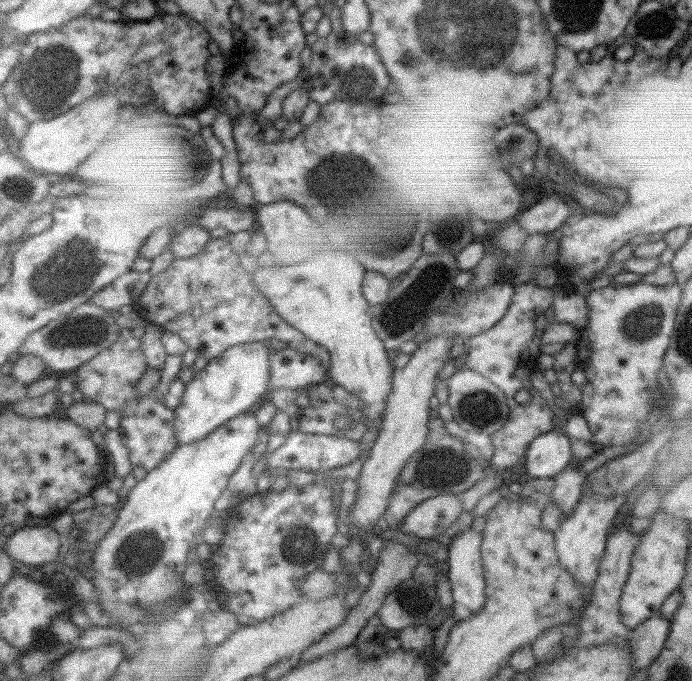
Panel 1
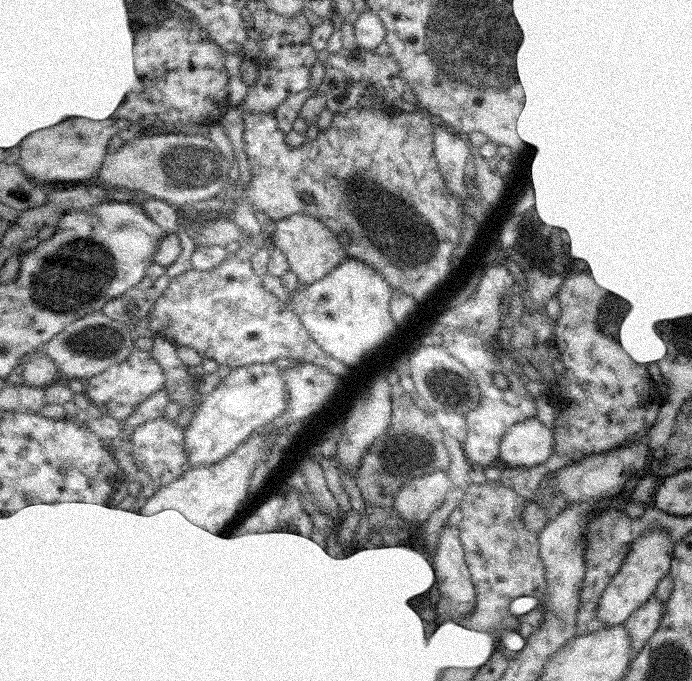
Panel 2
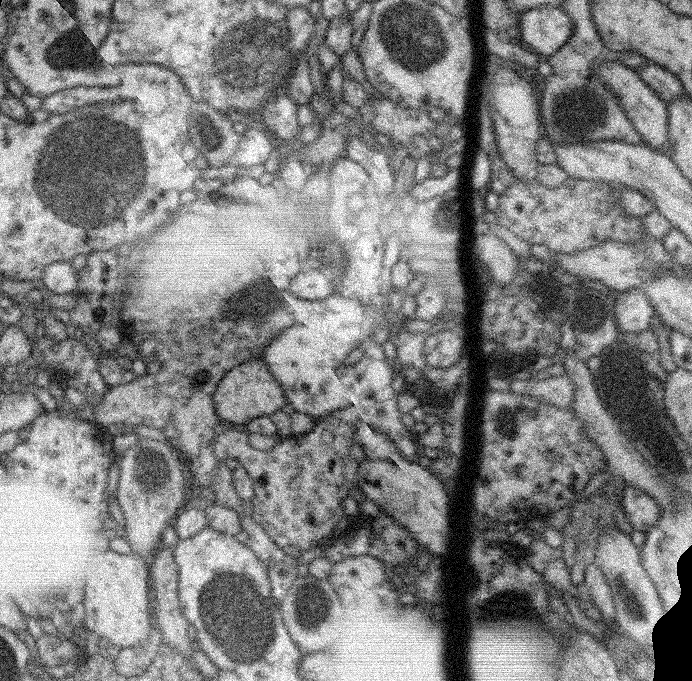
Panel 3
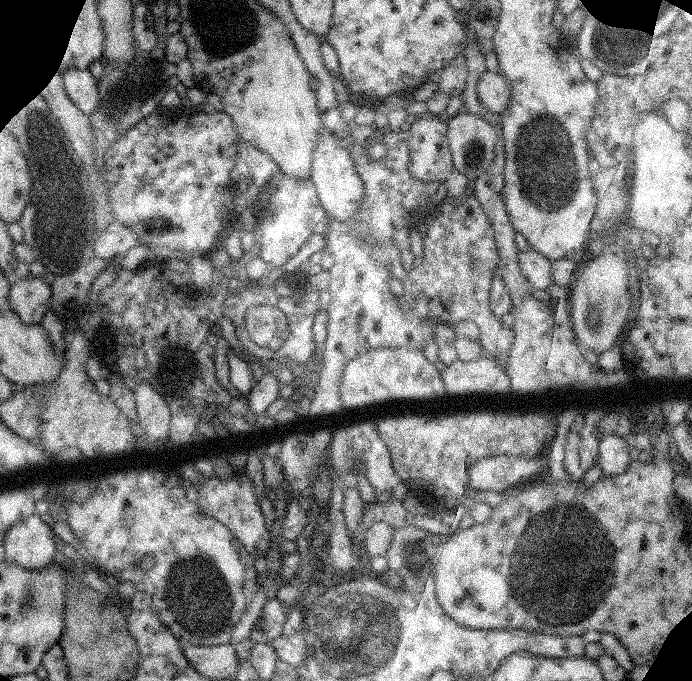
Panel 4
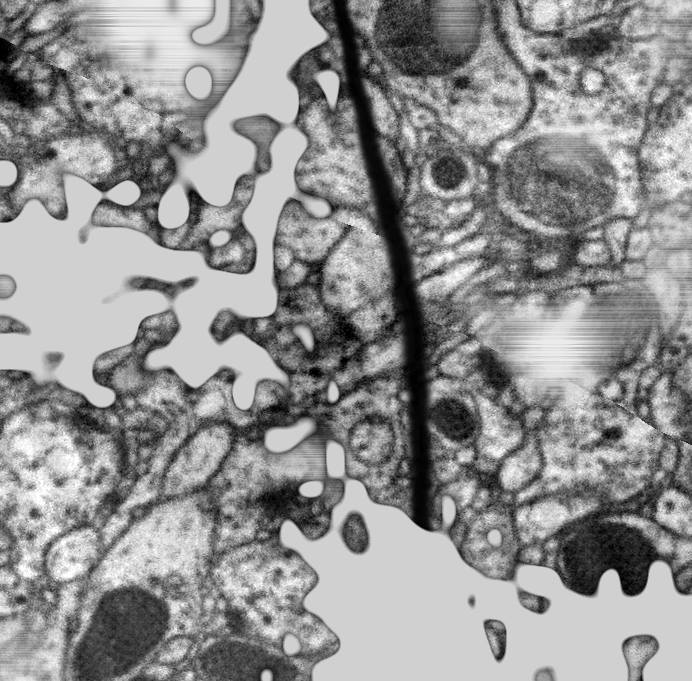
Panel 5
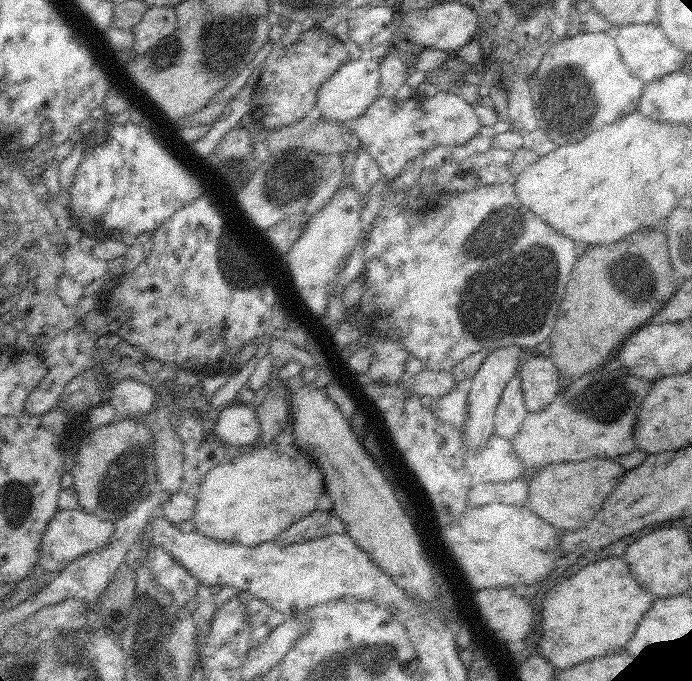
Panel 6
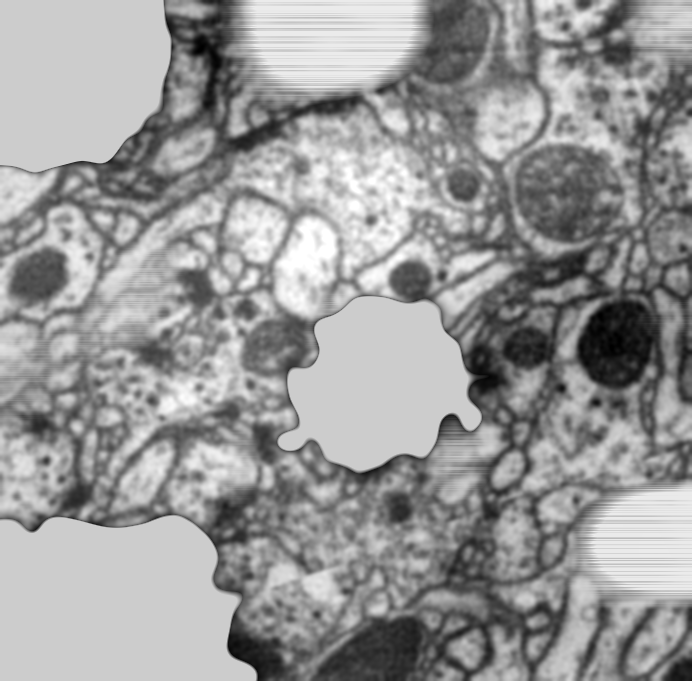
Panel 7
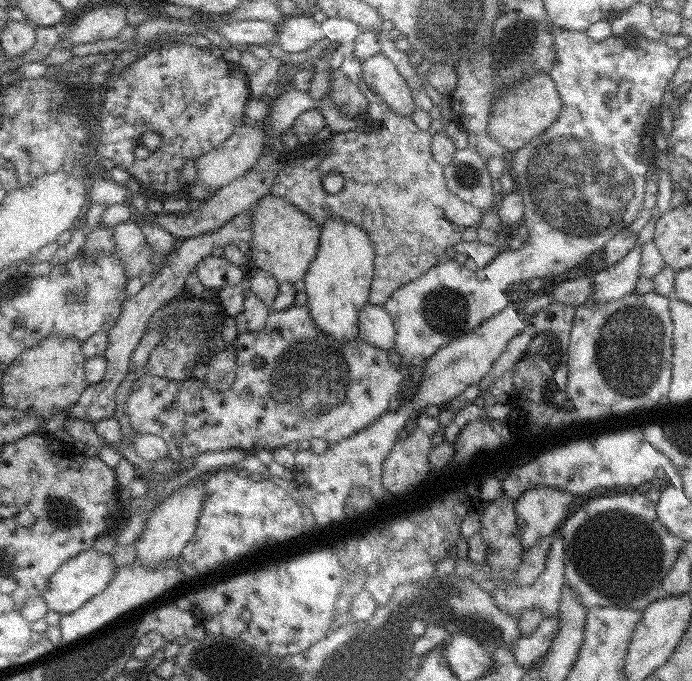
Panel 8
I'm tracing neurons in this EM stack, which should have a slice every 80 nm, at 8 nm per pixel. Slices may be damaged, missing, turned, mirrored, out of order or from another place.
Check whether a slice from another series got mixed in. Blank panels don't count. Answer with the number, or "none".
6

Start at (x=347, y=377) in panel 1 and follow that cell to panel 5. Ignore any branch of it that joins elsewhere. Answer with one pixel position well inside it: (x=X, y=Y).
(x=361, y=276)

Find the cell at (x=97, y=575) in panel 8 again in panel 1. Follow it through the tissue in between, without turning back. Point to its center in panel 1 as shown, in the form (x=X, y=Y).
(x=35, y=546)

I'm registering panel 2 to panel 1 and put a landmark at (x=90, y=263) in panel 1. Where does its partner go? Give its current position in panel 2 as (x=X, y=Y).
(x=99, y=270)

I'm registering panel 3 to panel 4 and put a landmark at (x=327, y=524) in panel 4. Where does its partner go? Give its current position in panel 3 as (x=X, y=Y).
(x=310, y=145)

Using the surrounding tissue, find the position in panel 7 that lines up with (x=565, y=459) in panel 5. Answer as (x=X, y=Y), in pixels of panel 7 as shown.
(x=554, y=458)

